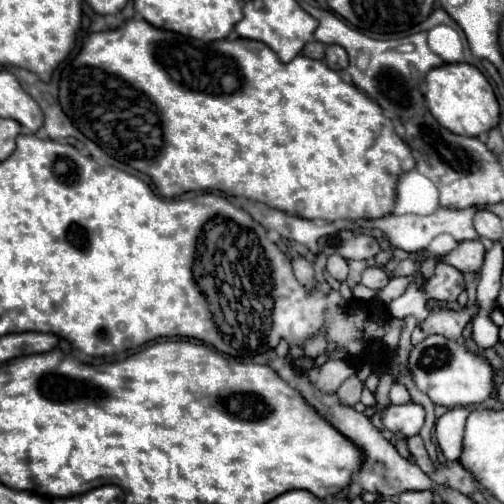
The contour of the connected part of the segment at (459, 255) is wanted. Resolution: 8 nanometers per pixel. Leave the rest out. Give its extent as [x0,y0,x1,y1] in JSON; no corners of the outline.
[442,240,486,272]

